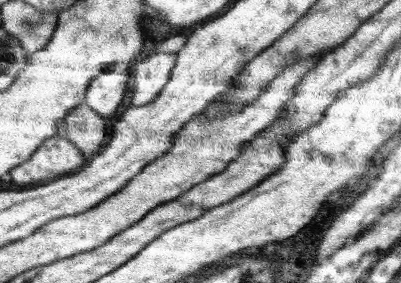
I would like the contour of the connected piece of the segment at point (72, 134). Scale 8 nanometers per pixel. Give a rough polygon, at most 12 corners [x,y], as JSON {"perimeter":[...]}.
{"perimeter":[[81,103],[57,134],[91,159],[103,149],[105,121]]}

